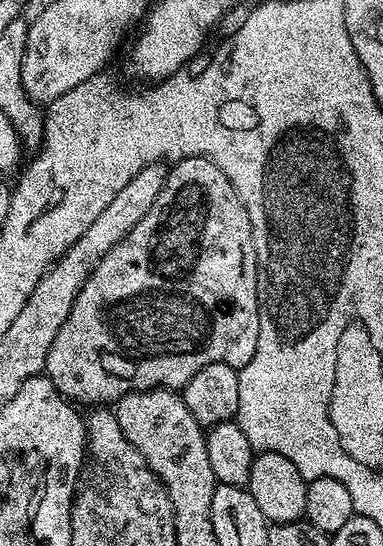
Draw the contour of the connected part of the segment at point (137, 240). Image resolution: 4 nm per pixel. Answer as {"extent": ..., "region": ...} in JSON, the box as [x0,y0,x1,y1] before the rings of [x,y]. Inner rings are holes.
{"extent":[45,156,259,406],"region":[[[189,156],[180,160],[167,173],[165,186],[161,186],[161,194],[157,194],[157,202],[149,206],[149,214],[125,234],[121,242],[117,242],[97,262],[91,271],[91,276],[83,283],[69,316],[57,330],[57,338],[53,338],[53,346],[49,346],[45,375],[53,382],[53,386],[76,405],[91,404],[87,406],[107,406],[120,400],[130,392],[144,392],[147,388],[169,388],[181,390],[201,370],[210,364],[227,364],[230,368],[244,368],[253,358],[257,350],[257,334],[259,333],[259,291],[257,278],[259,277],[259,263],[255,257],[253,246],[253,230],[249,222],[249,214],[229,178],[219,169],[213,161],[205,156]]]}

